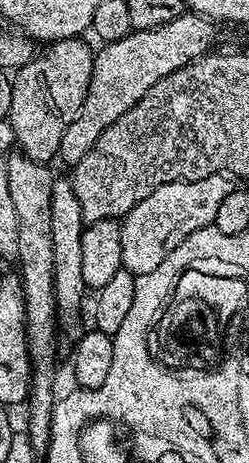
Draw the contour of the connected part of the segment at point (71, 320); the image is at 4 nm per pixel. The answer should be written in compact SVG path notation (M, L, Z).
M54 179L51 190L51 251L55 261L55 302L57 303L57 319L60 331L76 342L83 331L81 325L81 299L87 295L83 282L83 230L85 229L83 212L79 210L79 198L75 198L72 179Z

